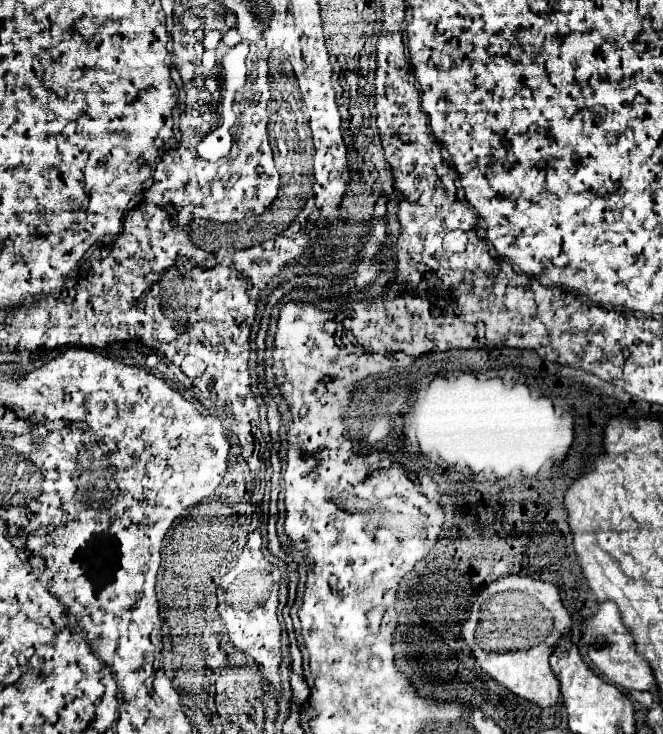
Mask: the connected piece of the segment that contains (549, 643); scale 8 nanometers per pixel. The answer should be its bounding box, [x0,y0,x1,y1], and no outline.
[461,575,571,707]

